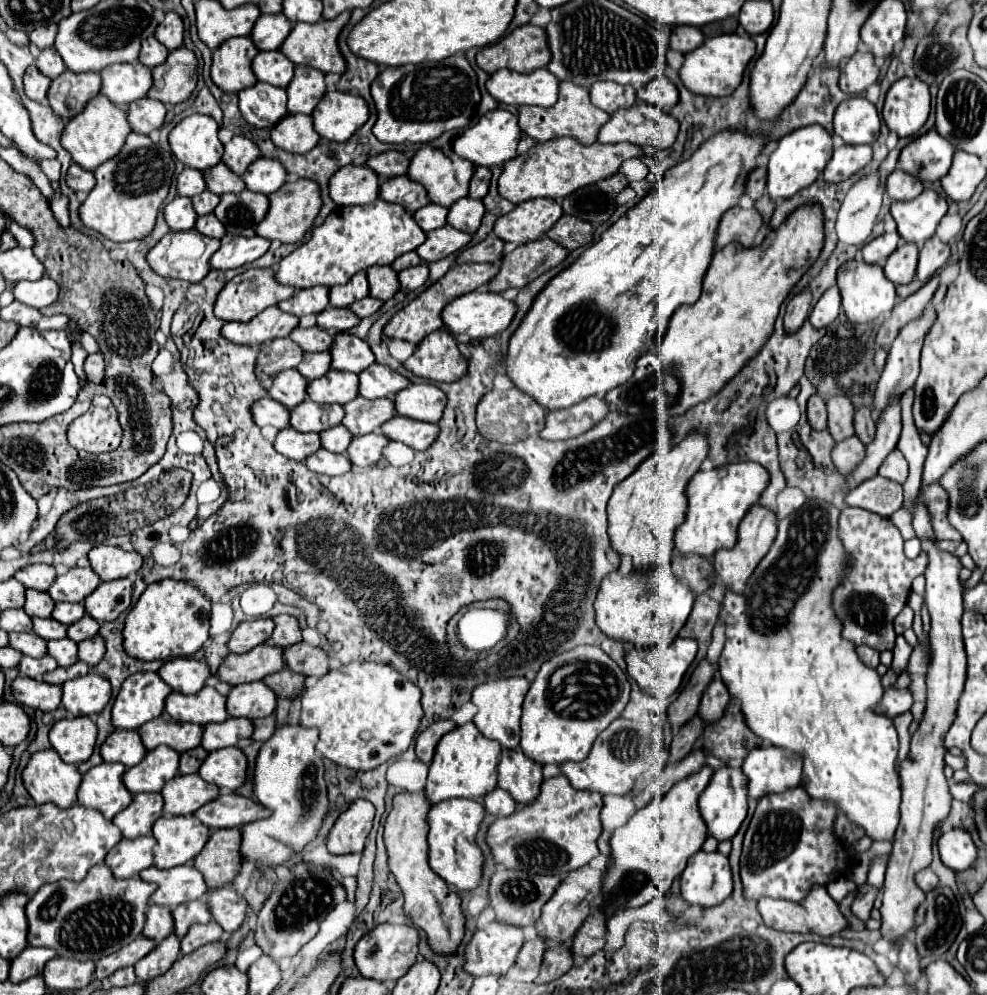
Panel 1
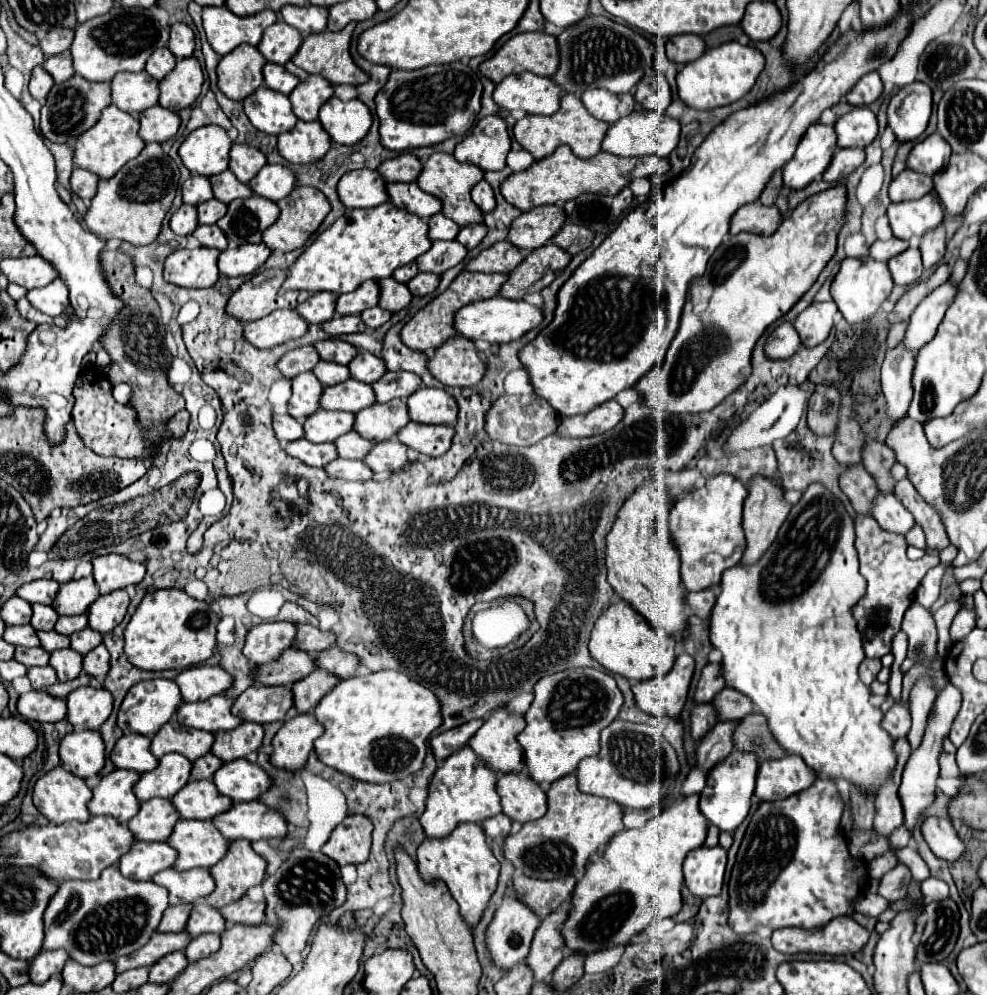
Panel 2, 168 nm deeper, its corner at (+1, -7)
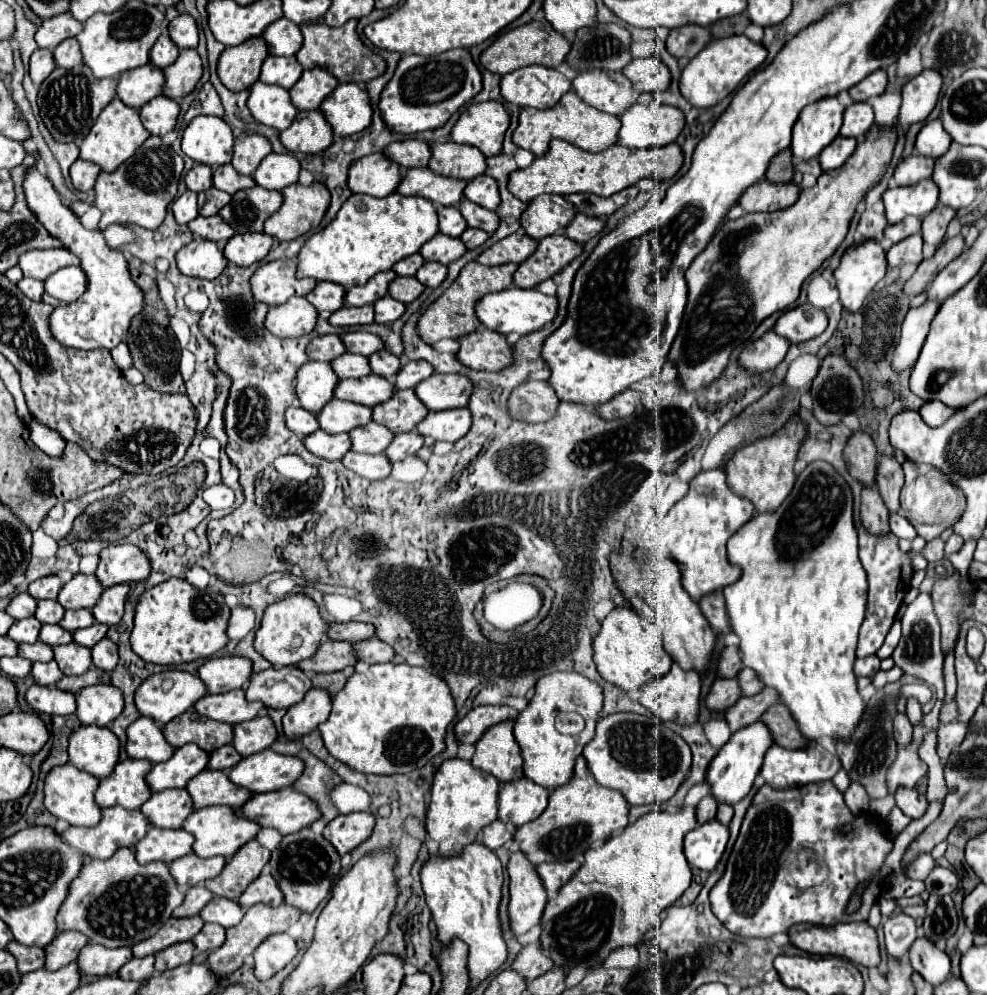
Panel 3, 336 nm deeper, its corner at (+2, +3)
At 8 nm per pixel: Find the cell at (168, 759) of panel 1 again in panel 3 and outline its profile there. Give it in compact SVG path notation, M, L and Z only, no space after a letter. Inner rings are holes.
M184 744L174 750L170 760L154 764L146 776L146 782L154 792L166 788L184 788L190 778L206 768L206 762L208 752L200 750L196 744Z

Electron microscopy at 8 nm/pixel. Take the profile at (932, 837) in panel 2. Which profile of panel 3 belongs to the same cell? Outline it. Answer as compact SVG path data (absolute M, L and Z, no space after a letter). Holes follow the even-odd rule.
M900 788L900 792L896 792L896 806L902 808L902 812L912 818L922 818L926 814L928 800L924 794L918 794L914 788L908 790Z

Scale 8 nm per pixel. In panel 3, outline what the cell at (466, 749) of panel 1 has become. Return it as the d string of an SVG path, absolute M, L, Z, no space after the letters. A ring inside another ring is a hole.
M448 758L448 760L442 762L442 766L434 774L432 798L430 798L430 804L426 808L426 830L428 830L428 836L434 842L438 842L438 852L440 854L444 854L444 856L458 854L466 844L476 840L478 832L486 824L490 824L492 820L498 818L498 790L500 790L500 782L492 774L486 774L486 772L474 768L468 760Z

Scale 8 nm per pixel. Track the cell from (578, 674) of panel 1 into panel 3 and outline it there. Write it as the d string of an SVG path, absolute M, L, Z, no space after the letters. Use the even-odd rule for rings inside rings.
M552 672L536 682L534 696L530 698L526 710L514 720L514 736L524 758L524 776L536 784L554 790L566 784L572 776L576 758L582 748L594 738L596 720L604 706L604 690L598 682L578 674L578 672ZM560 712L578 712L586 720L586 728L578 736L564 736L554 728L554 720Z

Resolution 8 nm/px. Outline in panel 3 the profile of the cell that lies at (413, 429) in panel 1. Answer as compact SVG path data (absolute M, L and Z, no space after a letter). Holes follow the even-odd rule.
M468 408L428 412L428 416L420 424L416 424L416 432L434 442L438 440L456 442L468 432L470 424L472 424L472 416L468 414Z

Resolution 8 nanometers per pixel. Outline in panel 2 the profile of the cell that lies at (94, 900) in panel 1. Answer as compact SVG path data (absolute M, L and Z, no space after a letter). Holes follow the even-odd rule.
M117 864L109 866L101 878L89 880L89 882L61 882L57 894L51 898L47 910L45 910L45 950L57 950L65 948L73 960L85 966L95 966L105 960L117 960L119 956L127 956L133 950L139 950L149 942L149 938L157 932L157 926L161 922L161 916L165 908L169 906L169 892L147 880L137 882L131 878L125 878L119 874Z

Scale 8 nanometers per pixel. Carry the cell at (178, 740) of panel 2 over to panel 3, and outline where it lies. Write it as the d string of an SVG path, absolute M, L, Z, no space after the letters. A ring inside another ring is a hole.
M194 710L176 716L176 720L168 722L164 728L164 738L172 748L184 746L188 742L198 744L202 750L212 752L232 740L232 726L224 722L216 722L210 718L198 716Z

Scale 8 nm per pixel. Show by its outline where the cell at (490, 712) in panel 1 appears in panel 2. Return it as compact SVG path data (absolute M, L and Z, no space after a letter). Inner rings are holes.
M505 706L497 708L489 720L477 730L469 746L475 754L497 774L521 772L523 750L517 742L517 734L525 728L521 716L511 716Z

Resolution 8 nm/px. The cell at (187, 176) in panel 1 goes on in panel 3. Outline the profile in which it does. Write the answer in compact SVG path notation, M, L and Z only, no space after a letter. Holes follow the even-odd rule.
M194 162L194 168L186 174L186 186L192 192L204 192L208 188L212 188L212 168Z

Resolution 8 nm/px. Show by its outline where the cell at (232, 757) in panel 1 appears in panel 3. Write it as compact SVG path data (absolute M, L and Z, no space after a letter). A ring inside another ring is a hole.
M262 750L254 756L242 758L236 766L228 770L228 778L258 794L290 786L304 770L304 762L296 756L282 756L272 750Z

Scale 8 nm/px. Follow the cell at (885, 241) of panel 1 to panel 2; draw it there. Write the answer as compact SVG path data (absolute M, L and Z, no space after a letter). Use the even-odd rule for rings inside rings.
M891 238L891 240L887 240L887 242L877 240L877 242L869 248L869 256L871 256L873 260L887 262L889 258L905 252L907 248L909 248L909 242L905 242L905 240L897 240L897 238Z

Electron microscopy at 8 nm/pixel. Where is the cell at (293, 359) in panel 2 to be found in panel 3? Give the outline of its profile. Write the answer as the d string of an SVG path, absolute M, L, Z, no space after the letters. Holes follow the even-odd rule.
M328 334L328 336L316 336L314 340L310 340L306 354L310 360L334 360L336 356L344 354L344 346L340 344L338 334Z

